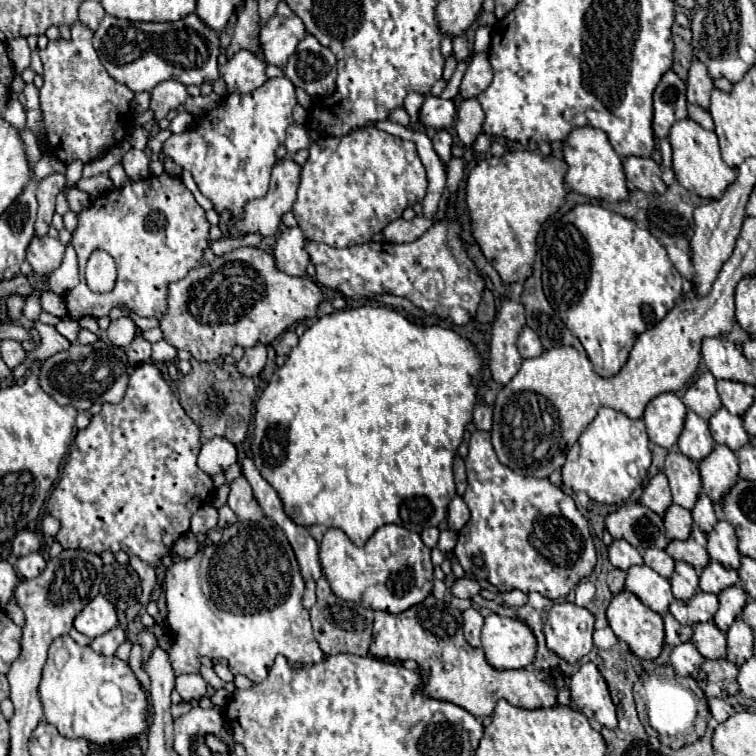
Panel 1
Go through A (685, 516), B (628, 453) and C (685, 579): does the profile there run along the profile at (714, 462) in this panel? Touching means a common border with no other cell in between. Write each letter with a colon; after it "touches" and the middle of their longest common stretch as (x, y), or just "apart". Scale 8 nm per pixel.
A: apart
B: apart
C: apart

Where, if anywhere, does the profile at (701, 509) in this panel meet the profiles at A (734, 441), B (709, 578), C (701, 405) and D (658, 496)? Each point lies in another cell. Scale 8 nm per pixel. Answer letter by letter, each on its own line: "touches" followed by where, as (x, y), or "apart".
A: apart
B: apart
C: apart
D: apart

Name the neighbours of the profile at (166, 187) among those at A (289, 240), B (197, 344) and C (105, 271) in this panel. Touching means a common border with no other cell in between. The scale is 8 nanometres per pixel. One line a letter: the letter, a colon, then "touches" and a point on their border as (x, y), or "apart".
A: apart
B: touches (175, 281)
C: touches (116, 271)

